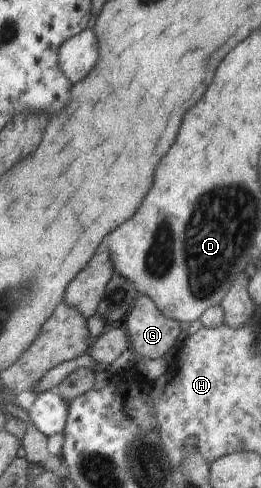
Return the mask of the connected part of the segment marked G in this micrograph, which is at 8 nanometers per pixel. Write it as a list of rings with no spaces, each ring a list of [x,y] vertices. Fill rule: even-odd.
[[[138,295],[126,316],[129,349],[143,359],[166,356],[181,332],[180,322],[166,318],[146,296]]]

